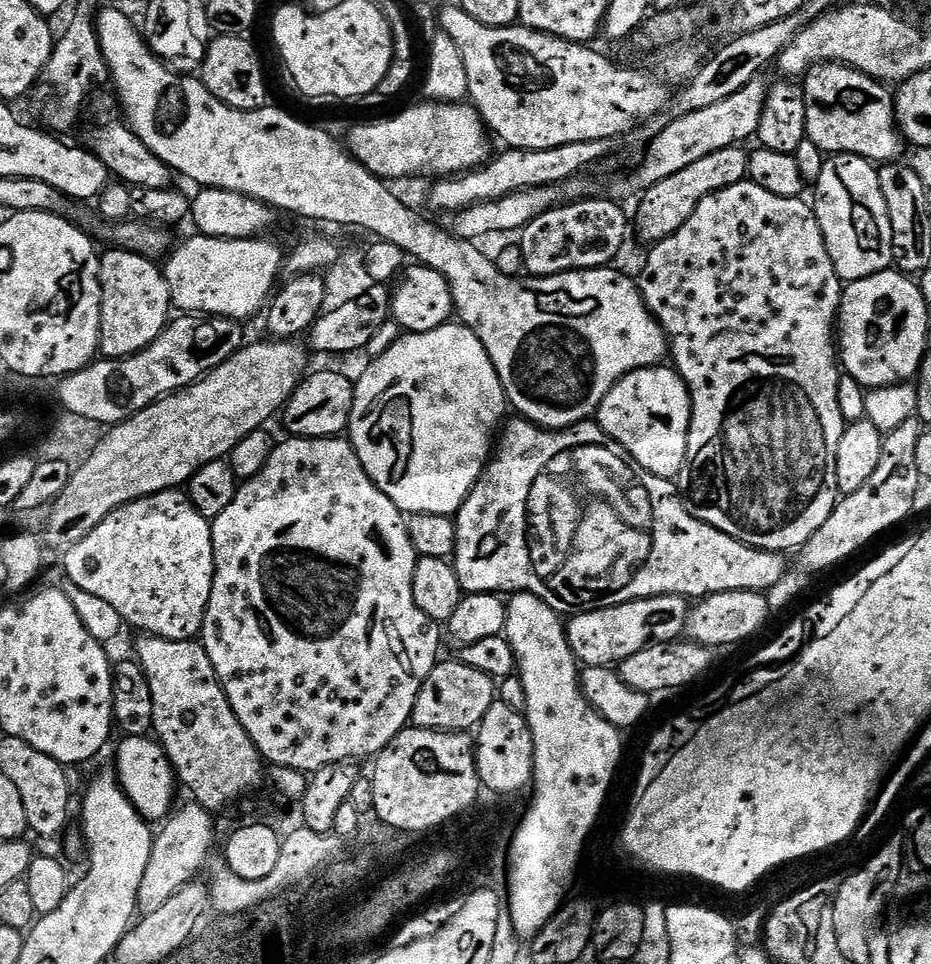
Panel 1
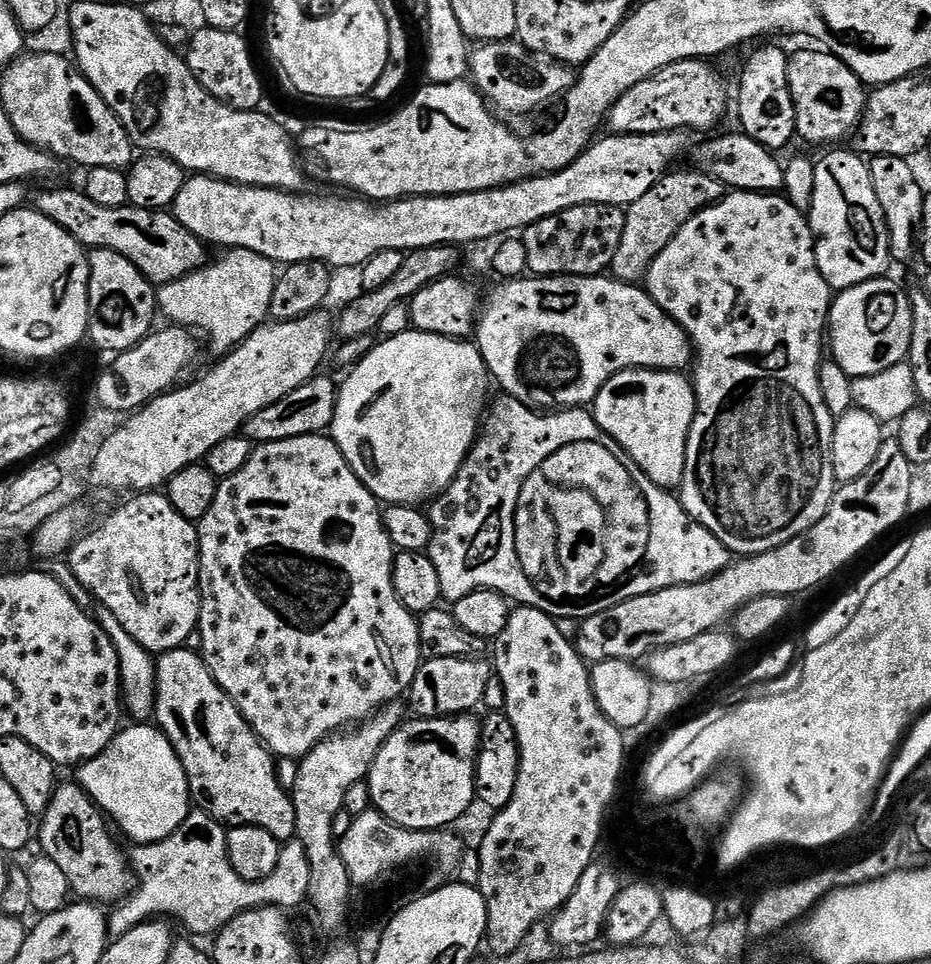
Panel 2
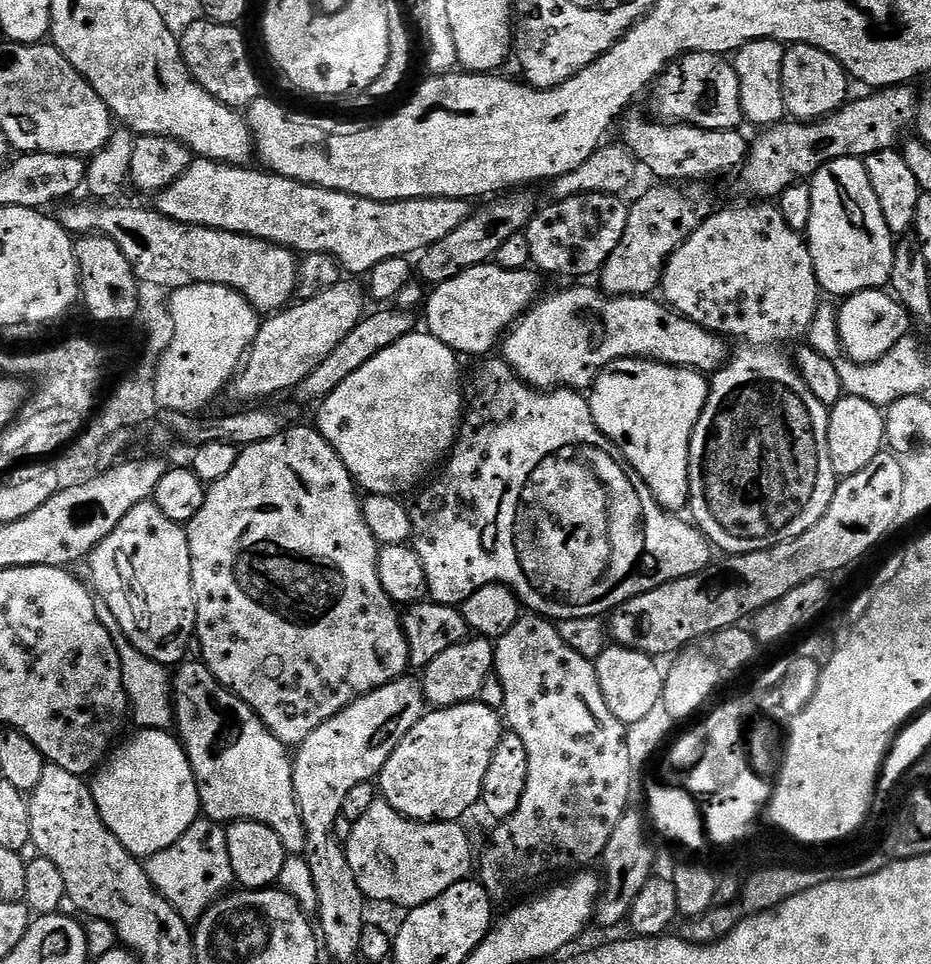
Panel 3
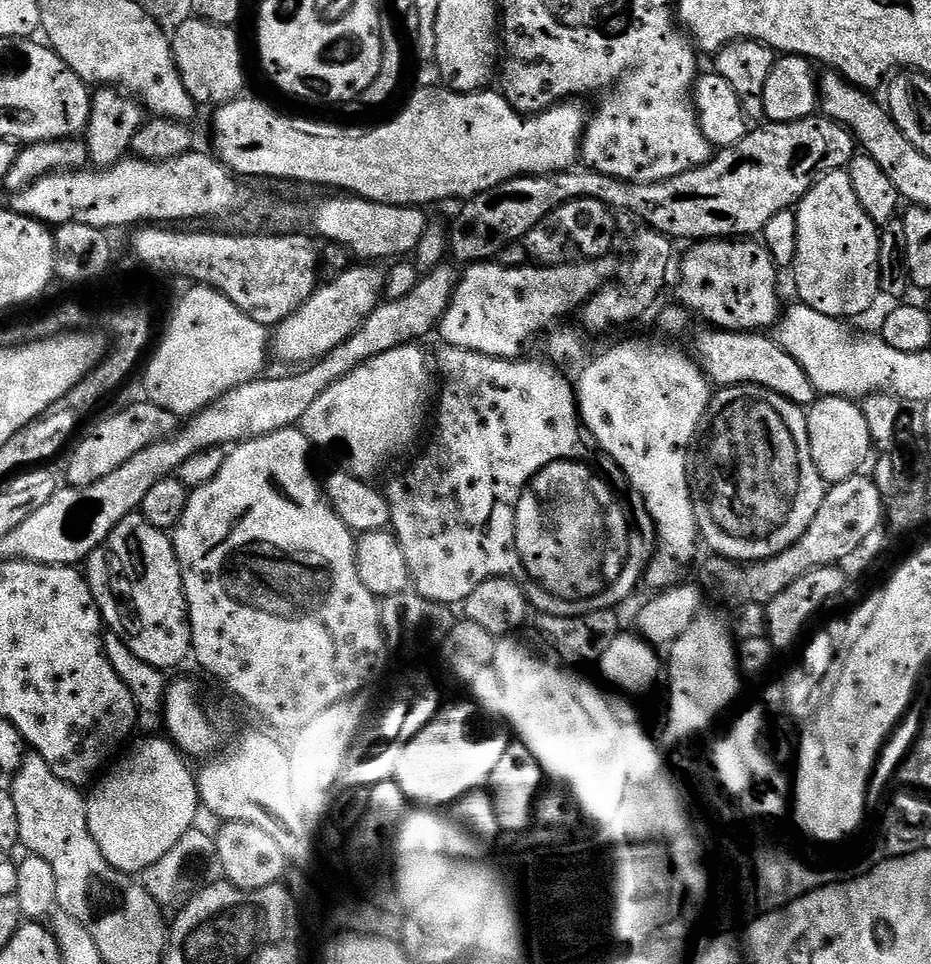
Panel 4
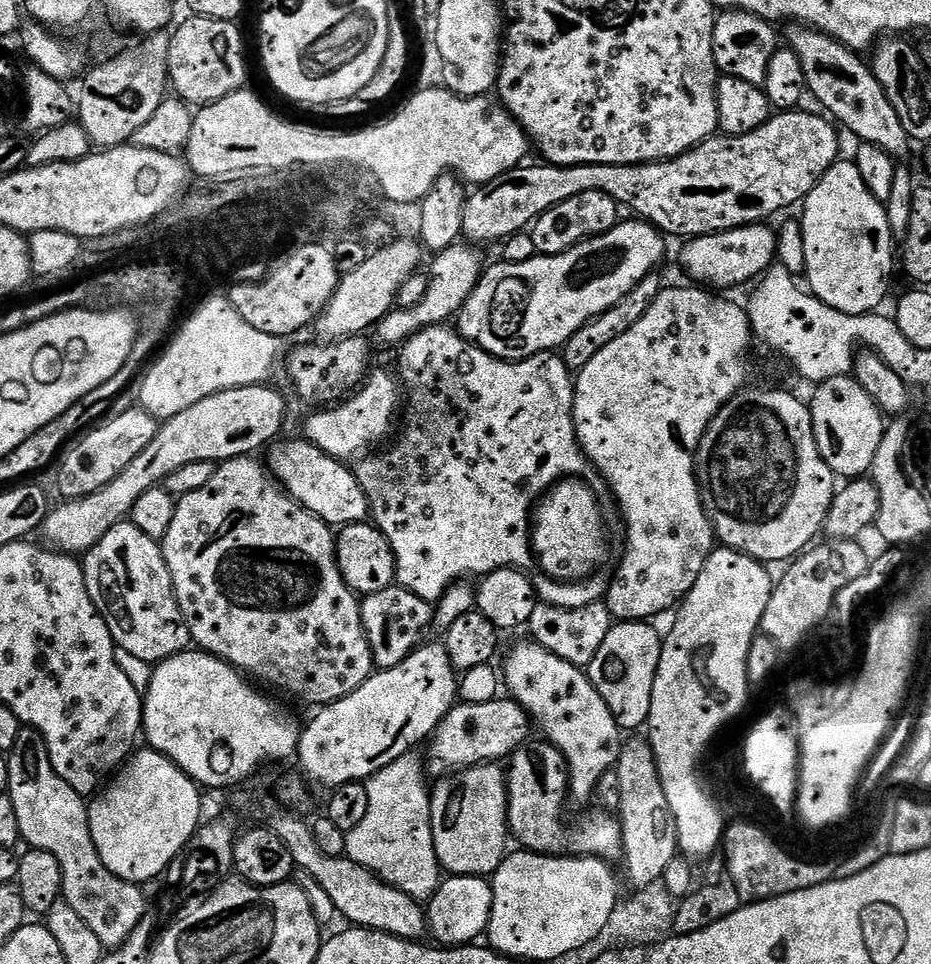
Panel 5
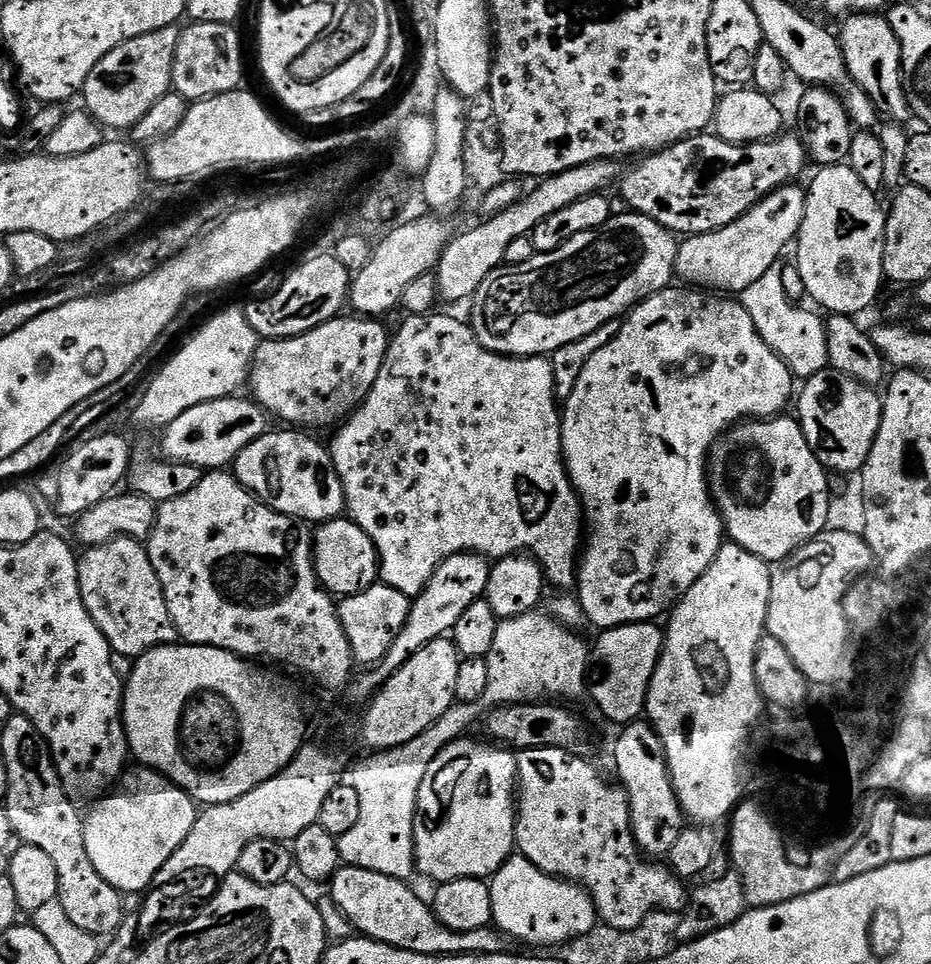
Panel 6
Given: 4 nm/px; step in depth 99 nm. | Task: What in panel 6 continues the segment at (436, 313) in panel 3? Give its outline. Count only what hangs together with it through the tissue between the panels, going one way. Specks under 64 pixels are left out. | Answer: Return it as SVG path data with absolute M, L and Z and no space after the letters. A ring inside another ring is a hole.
M624 210L621 216L620 213L613 215L606 226L578 234L578 238L570 238L570 242L558 250L534 255L525 264L497 268L484 279L471 301L470 327L481 346L501 356L547 357L570 342L578 342L578 338L586 338L586 334L594 334L594 330L603 324L619 321L655 292L663 292L677 275L676 255L679 250L677 233L663 228L649 216Z

